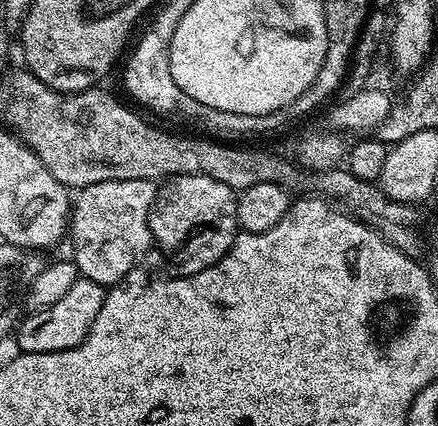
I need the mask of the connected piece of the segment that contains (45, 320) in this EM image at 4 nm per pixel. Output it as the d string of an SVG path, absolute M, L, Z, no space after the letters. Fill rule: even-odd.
M78 278L56 301L56 305L43 307L35 310L34 316L23 318L16 328L18 335L17 350L22 353L56 353L57 351L67 351L76 345L80 345L86 340L86 334L92 329L96 317L106 300L107 288L102 287L91 279Z

